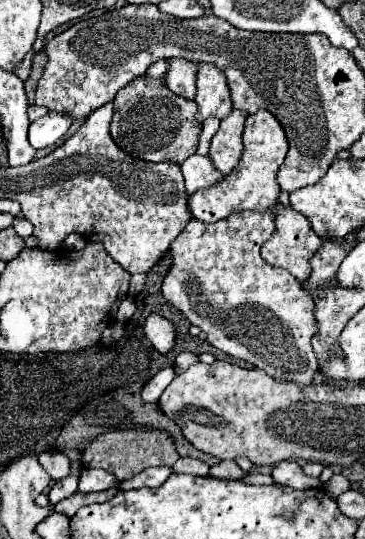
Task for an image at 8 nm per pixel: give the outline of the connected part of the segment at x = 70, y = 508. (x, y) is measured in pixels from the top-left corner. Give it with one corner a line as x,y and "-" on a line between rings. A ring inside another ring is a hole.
111,487
111,489
105,489
105,491
95,491
95,493
81,493
81,491
77,491
77,493
73,493
71,497
61,499
61,501
53,507
53,511
71,517
73,513
77,513
77,511
79,511
81,507
85,507
85,505
103,503
103,501
111,499
117,491
119,491
117,487

